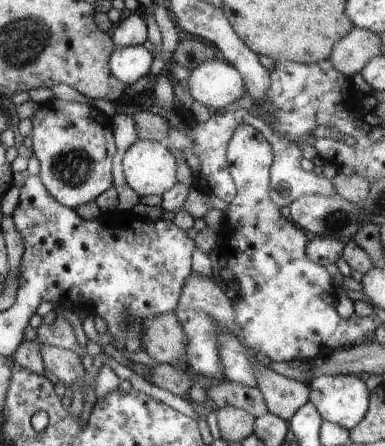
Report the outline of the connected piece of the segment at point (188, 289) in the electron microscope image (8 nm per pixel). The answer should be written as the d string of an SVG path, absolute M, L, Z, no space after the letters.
M192 272L183 285L178 308L203 311L211 315L225 326L225 329L234 333L243 346L249 348L246 340L240 335L240 326L236 323L234 306L213 278L202 277Z

